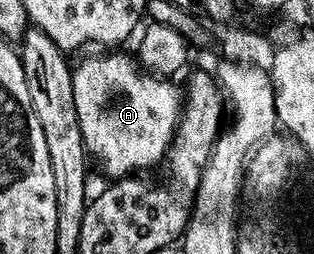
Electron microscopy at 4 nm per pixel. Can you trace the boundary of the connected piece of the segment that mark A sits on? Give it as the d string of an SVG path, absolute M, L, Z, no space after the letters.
M101 51L98 57L85 57L82 59L78 65L74 64L72 66L73 72L73 98L75 99L75 115L79 119L79 131L83 137L83 143L85 144L86 154L90 158L93 157L95 160L101 164L101 169L103 172L109 176L109 179L120 179L122 177L127 177L136 174L138 171L145 171L141 169L149 169L152 165L157 165L166 160L167 154L172 146L173 138L177 132L178 124L181 120L181 111L183 108L183 93L176 89L172 84L172 80L156 76L148 71L143 71L142 66L138 64L136 60L133 61L125 53L117 53L121 51Z

